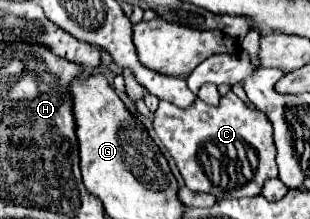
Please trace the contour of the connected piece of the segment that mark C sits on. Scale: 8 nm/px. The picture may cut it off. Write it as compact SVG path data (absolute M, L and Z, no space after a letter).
M228 92L220 98L218 106L210 106L200 98L194 100L188 108L178 108L176 104L160 102L154 112L154 130L170 156L174 158L186 186L194 192L206 192L220 198L240 198L240 196L258 196L262 192L262 184L268 178L278 176L276 166L276 148L272 140L272 124L270 120L256 108L244 104L234 92Z

